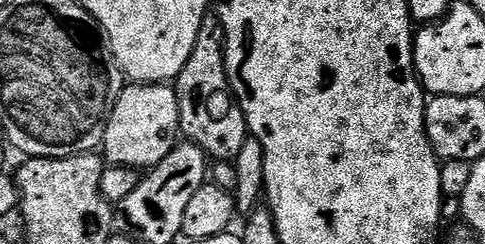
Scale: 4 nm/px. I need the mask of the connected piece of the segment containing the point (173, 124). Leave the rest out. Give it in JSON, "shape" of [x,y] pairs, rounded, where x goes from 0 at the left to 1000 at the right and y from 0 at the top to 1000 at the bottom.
{"shape":[[[260,344],[237,422],[237,455],[229,455],[229,488],[221,504],[212,582],[212,643],[227,676],[252,676],[285,701],[315,693],[369,586],[373,545],[373,475],[369,471],[369,406],[365,369],[355,344],[295,348]]]}

